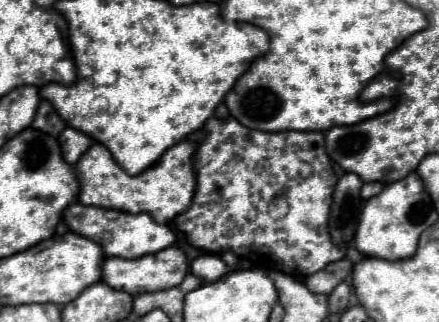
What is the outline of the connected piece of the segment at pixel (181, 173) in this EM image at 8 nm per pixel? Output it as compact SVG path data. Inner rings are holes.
M180 141L178 145L170 147L156 165L150 165L140 175L126 175L116 161L110 157L110 151L94 143L76 163L76 177L80 183L78 201L82 205L96 205L104 209L122 209L126 213L150 213L158 223L172 223L176 215L188 209L194 189L196 189L196 175L192 167L194 143Z

